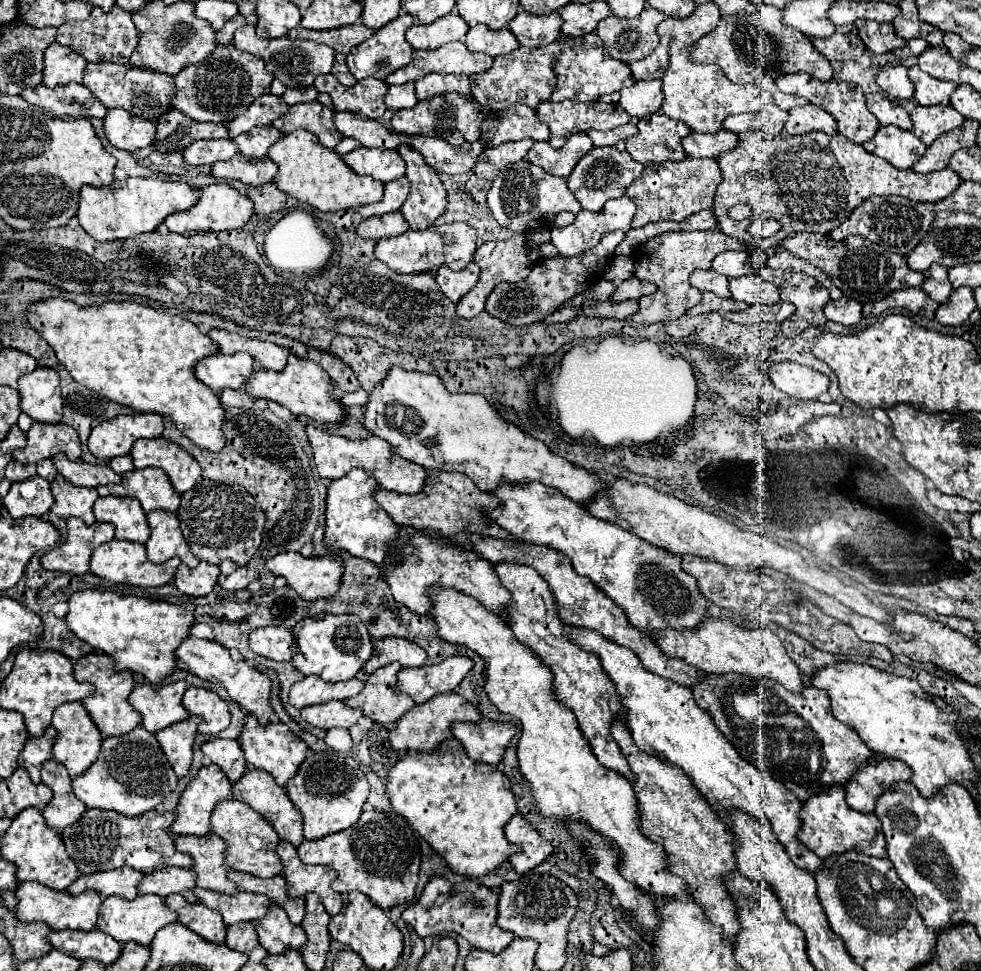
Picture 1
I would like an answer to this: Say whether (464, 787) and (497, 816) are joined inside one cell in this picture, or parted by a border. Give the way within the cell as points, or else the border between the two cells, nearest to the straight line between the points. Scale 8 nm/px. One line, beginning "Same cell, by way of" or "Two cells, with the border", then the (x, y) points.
Same cell, by way of (488, 796)

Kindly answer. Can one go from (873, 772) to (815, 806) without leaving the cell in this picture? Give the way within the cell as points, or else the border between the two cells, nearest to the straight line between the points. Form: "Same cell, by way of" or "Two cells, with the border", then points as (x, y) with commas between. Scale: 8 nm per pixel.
Two cells, with the border (845, 786), (846, 803), (852, 809), (855, 809), (860, 813), (874, 813)

